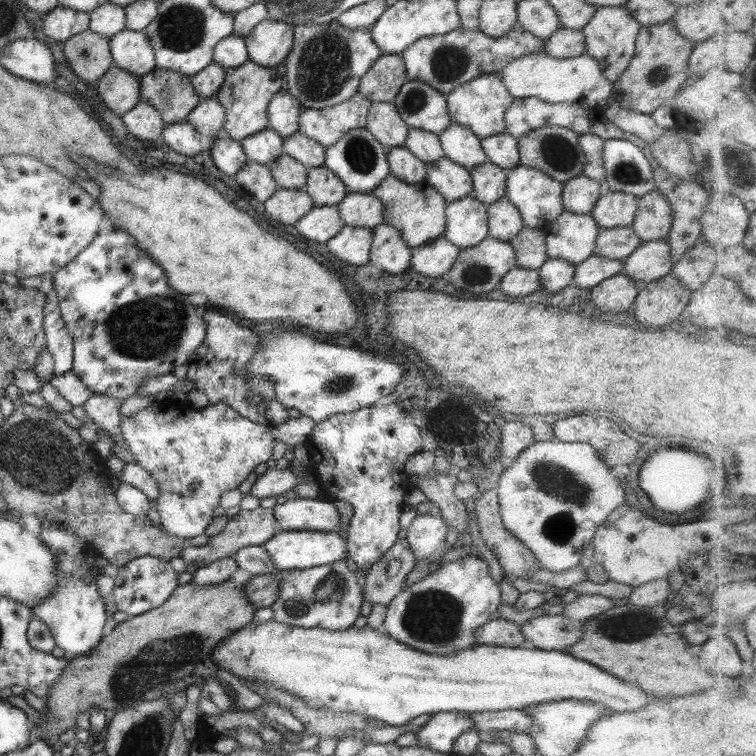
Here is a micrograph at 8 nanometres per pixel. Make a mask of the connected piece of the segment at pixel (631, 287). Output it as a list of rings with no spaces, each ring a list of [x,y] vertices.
[[[620,272],[590,289],[589,303],[607,316],[611,312],[625,315],[633,306],[638,291],[639,286]]]

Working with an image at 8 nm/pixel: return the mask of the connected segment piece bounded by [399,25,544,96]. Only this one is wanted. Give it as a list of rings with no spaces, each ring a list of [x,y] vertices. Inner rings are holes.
[[[519,25],[513,26],[505,36],[499,38],[489,38],[479,30],[467,30],[457,27],[451,32],[443,35],[433,35],[419,38],[410,44],[403,52],[400,52],[402,58],[405,74],[408,80],[419,80],[425,82],[433,87],[442,95],[448,95],[457,85],[469,82],[469,80],[477,78],[481,75],[488,75],[491,73],[500,72],[500,68],[512,61],[518,56],[525,56],[529,53],[544,50],[544,41],[533,36],[531,33],[525,31]]]

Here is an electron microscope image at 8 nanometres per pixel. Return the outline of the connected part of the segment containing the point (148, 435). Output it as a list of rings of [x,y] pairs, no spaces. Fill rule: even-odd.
[[[170,400],[154,401],[129,416],[121,417],[120,421],[124,448],[131,454],[133,462],[148,472],[157,485],[159,494],[155,502],[161,528],[185,542],[189,538],[204,534],[205,528],[214,519],[214,510],[219,504],[221,494],[237,489],[257,464],[269,460],[273,450],[270,429],[267,425],[247,420],[223,403],[208,403],[199,410],[189,404]]]

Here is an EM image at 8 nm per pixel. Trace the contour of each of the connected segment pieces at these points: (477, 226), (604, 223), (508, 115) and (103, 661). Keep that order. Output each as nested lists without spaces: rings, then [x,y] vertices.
[[[471,195],[447,203],[443,238],[457,249],[480,244],[488,237],[486,208]]]
[[[603,191],[590,211],[600,229],[630,227],[635,219],[638,197],[622,192]]]
[[[537,97],[514,99],[504,114],[505,133],[519,138],[539,127],[560,126],[587,134],[596,111],[578,104],[549,104]]]
[[[226,580],[221,584],[209,586],[193,586],[190,582],[177,585],[161,606],[137,616],[128,616],[123,622],[116,623],[109,635],[102,636],[97,646],[89,653],[68,659],[57,680],[53,680],[53,684],[49,685],[49,692],[43,699],[47,707],[43,723],[37,727],[31,724],[32,737],[45,741],[52,736],[59,736],[75,727],[77,715],[91,710],[92,707],[104,711],[112,709],[115,712],[129,709],[137,700],[125,698],[137,698],[143,692],[147,692],[147,682],[149,688],[153,688],[163,680],[187,677],[188,674],[192,674],[191,670],[195,664],[201,661],[201,656],[212,652],[226,636],[250,622],[254,610],[242,595],[242,584]]]

